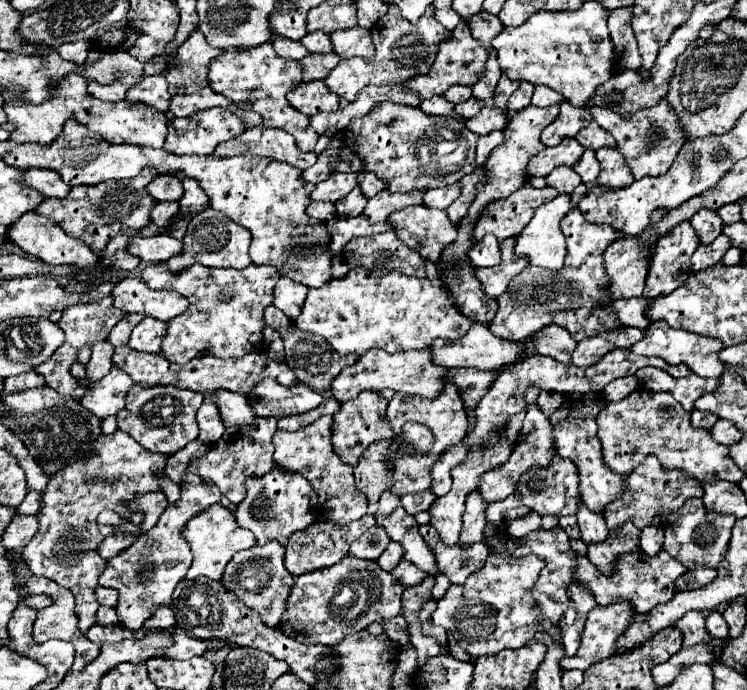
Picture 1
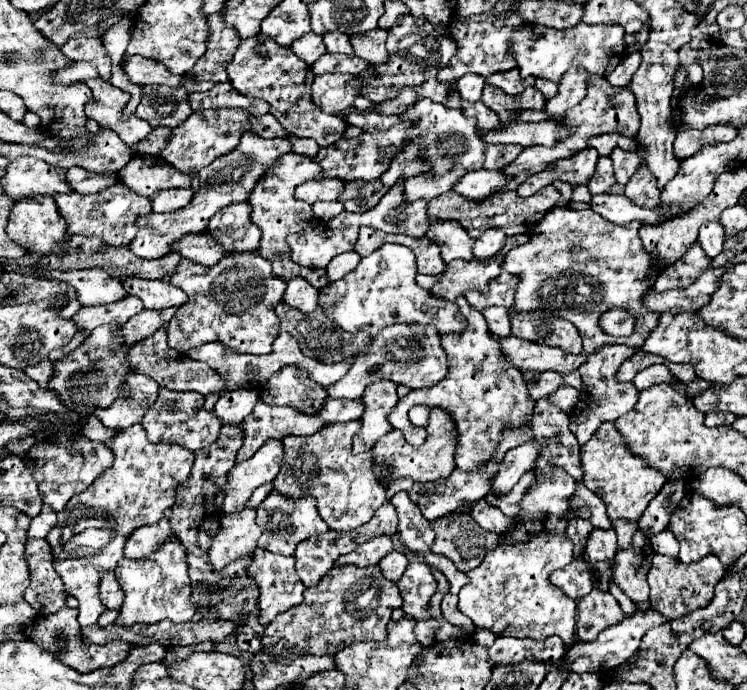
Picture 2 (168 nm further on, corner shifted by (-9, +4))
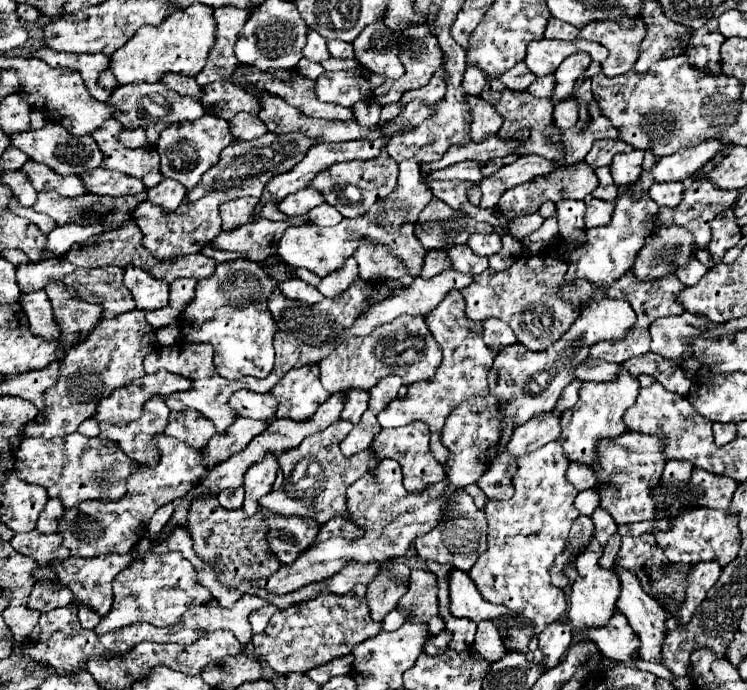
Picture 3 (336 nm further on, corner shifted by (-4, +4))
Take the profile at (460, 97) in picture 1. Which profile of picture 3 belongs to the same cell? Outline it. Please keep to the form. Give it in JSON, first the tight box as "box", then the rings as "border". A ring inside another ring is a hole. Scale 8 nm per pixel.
{"box":[463,64,487,96],"border":[[[467,64],[465,76],[463,76],[463,90],[467,94],[479,96],[485,84],[487,84],[487,74],[481,72],[481,68],[477,68],[475,64]]]}

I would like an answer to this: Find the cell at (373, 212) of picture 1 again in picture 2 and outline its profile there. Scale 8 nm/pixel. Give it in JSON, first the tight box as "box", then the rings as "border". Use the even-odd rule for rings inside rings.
{"box":[404,168,466,202],"border":[[[454,168],[444,176],[430,176],[430,174],[420,174],[414,178],[406,178],[404,180],[404,198],[406,202],[416,202],[420,198],[424,198],[426,202],[430,202],[432,198],[448,192],[462,176],[466,174],[464,168]]]}

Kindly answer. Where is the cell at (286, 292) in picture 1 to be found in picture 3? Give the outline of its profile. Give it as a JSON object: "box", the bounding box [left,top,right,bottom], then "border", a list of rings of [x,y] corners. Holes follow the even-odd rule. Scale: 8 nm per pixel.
{"box":[279,278,323,304],"border":[[[289,278],[289,280],[281,282],[279,288],[291,300],[301,300],[301,302],[307,302],[307,304],[315,304],[315,302],[323,300],[323,296],[321,296],[321,292],[317,288],[305,284],[303,280],[297,280],[297,278]]]}

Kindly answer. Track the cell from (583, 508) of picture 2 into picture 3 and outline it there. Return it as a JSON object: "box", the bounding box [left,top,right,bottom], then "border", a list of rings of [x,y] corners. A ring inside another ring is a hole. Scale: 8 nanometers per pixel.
{"box":[591,508,617,546],"border":[[[597,508],[591,518],[593,518],[593,522],[595,522],[595,540],[597,540],[601,546],[605,546],[607,540],[617,532],[617,524],[615,524],[615,520],[609,516],[609,512],[605,512],[603,508]]]}

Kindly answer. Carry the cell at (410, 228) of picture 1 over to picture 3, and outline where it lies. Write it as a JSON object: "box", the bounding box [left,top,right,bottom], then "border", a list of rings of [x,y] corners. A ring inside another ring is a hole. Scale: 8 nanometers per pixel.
{"box":[447,246,489,274],"border":[[[455,246],[451,250],[447,250],[451,264],[457,272],[465,272],[465,274],[481,274],[489,268],[487,258],[481,258],[477,254],[471,252],[469,246]]]}

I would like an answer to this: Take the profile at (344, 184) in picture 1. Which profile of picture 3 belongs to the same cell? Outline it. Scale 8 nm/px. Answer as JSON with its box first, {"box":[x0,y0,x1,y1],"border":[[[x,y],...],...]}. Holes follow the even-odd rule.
{"box":[279,186,325,216],"border":[[[307,186],[307,188],[301,188],[299,192],[295,192],[293,196],[287,196],[283,202],[279,202],[279,210],[287,216],[301,216],[323,202],[325,200],[323,200],[321,192],[315,192],[315,188]]]}

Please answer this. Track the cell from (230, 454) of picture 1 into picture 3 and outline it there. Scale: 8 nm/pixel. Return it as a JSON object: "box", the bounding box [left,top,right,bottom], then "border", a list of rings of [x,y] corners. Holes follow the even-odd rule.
{"box":[243,454,279,516],"border":[[[267,454],[263,462],[257,462],[257,464],[253,464],[247,470],[245,484],[243,484],[243,488],[245,488],[245,504],[243,504],[243,510],[249,516],[253,516],[257,512],[259,498],[271,492],[277,470],[279,470],[277,458],[273,458],[271,454]]]}

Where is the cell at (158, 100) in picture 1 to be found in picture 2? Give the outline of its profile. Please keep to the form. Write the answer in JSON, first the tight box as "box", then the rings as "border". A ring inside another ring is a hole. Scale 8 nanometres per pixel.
{"box":[136,86,190,128],"border":[[[142,86],[142,100],[138,104],[136,116],[154,126],[176,128],[190,116],[190,104],[186,90],[170,86]]]}

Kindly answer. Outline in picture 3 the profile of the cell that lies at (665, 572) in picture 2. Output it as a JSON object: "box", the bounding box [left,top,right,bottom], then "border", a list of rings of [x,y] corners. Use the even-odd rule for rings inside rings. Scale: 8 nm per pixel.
{"box":[673,562,721,622],"border":[[[699,562],[693,564],[689,570],[689,588],[687,588],[687,598],[681,606],[681,610],[677,610],[673,616],[681,622],[689,622],[689,618],[693,616],[693,612],[697,610],[697,606],[705,600],[707,590],[717,582],[717,576],[721,572],[721,566],[717,562]]]}

